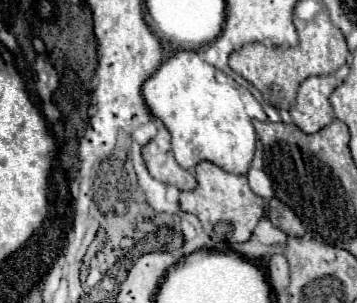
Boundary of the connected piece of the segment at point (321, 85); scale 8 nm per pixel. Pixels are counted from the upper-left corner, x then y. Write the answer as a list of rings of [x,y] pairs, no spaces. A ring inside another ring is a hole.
[[[312,76],[298,88],[296,106],[290,110],[292,122],[306,134],[314,134],[334,120],[330,94],[340,84],[336,76]]]

